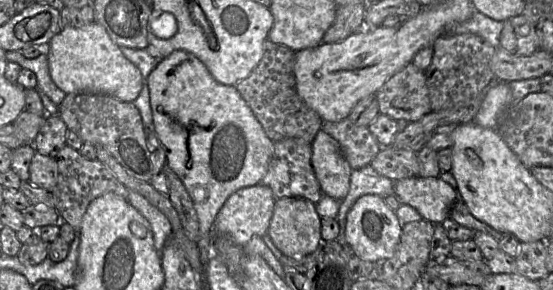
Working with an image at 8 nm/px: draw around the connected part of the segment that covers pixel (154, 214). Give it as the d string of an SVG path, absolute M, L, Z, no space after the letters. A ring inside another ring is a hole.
M129 190L128 202L136 208L149 222L153 232L156 250L160 253L172 235L172 226L167 217L138 192Z

